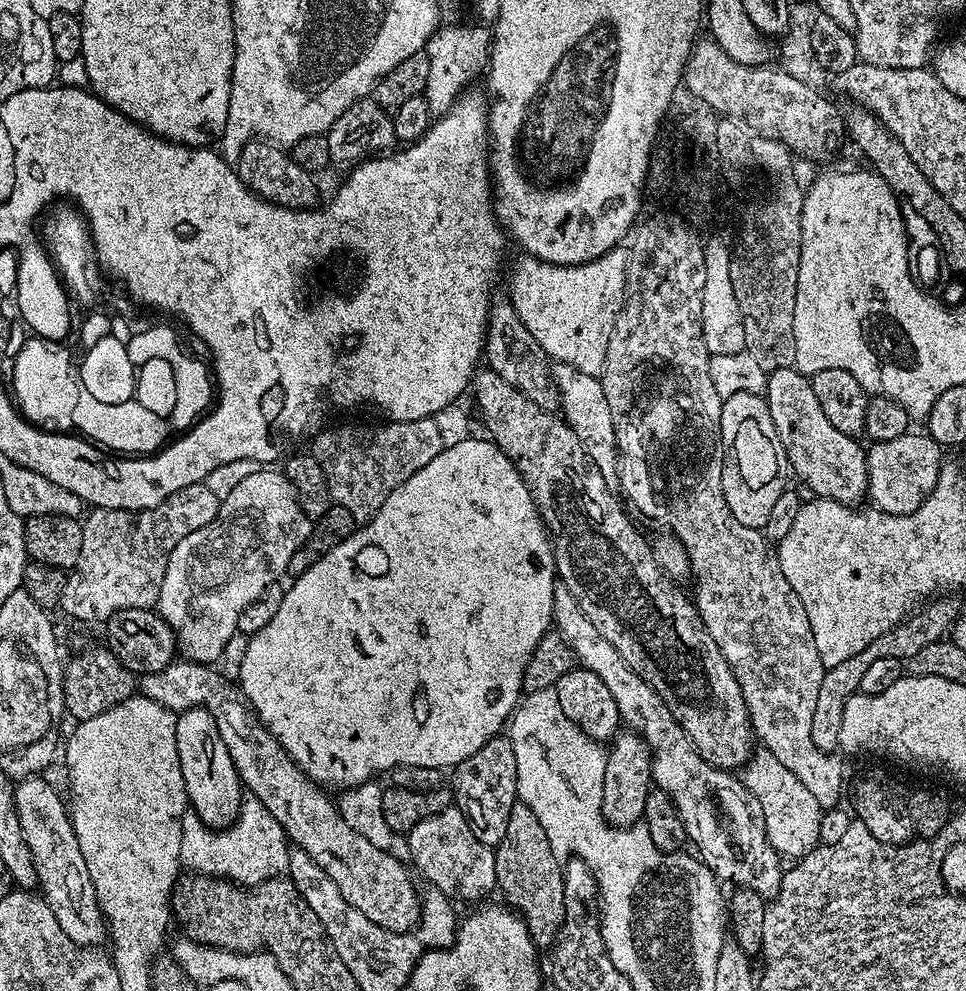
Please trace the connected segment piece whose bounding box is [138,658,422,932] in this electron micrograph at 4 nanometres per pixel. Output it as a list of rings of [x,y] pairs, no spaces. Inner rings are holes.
[[[173,659],[162,670],[145,672],[139,677],[139,695],[158,702],[177,714],[188,708],[204,708],[218,726],[220,740],[226,742],[230,758],[240,776],[241,785],[274,814],[274,822],[282,826],[295,847],[306,850],[310,858],[338,886],[338,894],[362,910],[370,922],[391,932],[407,932],[416,927],[422,907],[418,888],[412,885],[413,873],[405,861],[378,850],[374,842],[366,842],[358,830],[350,830],[340,816],[339,807],[323,796],[321,785],[316,784],[288,757],[286,750],[270,734],[270,730],[256,716],[256,711],[235,683],[232,684],[210,664],[195,664],[192,660]]]

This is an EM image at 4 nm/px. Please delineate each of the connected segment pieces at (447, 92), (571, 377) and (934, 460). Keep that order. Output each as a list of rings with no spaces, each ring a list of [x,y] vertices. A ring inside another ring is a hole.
[[[465,22],[439,27],[429,38],[425,52],[429,58],[429,75],[423,98],[434,116],[444,115],[467,84],[485,69],[491,49],[491,29],[484,24]]]
[[[559,362],[551,365],[552,381],[560,395],[559,411],[562,413],[564,423],[574,430],[578,442],[582,442],[582,450],[598,466],[604,481],[610,486],[620,483],[620,451],[616,449],[616,435],[614,434],[614,418],[610,418],[610,405],[606,403],[606,394],[602,394],[602,386],[597,377],[582,374],[569,364]]]
[[[909,434],[903,438],[890,438],[890,442],[875,442],[867,449],[868,495],[867,499],[886,514],[905,516],[918,506],[934,490],[940,477],[942,448],[923,435]]]

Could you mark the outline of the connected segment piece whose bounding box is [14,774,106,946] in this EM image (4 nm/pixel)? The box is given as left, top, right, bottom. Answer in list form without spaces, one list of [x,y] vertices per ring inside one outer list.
[[[37,774],[19,781],[14,788],[18,826],[22,826],[22,838],[26,838],[26,846],[30,846],[30,854],[34,858],[34,870],[39,891],[44,901],[54,910],[54,918],[58,918],[58,926],[66,933],[70,942],[81,946],[100,946],[106,940],[106,921],[98,906],[98,898],[94,894],[94,882],[90,882],[90,870],[86,870],[86,858],[82,858],[82,850],[78,846],[78,838],[74,834],[72,817],[65,797],[56,793],[56,788],[43,775]]]

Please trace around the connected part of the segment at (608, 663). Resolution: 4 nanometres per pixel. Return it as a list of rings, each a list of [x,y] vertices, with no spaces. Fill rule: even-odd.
[[[563,586],[554,590],[552,623],[555,631],[560,632],[570,646],[575,663],[598,674],[598,679],[610,690],[618,706],[621,721],[646,742],[652,755],[653,785],[670,794],[674,806],[678,806],[688,840],[696,847],[695,855],[704,861],[717,880],[729,880],[730,885],[749,888],[765,898],[775,896],[780,889],[782,857],[768,841],[762,805],[754,794],[750,794],[743,779],[731,771],[715,768],[702,758],[663,698],[645,680],[638,678],[638,674],[634,674],[622,654],[602,638],[599,630],[594,630],[594,622],[586,618],[582,606],[578,606],[570,590]]]

